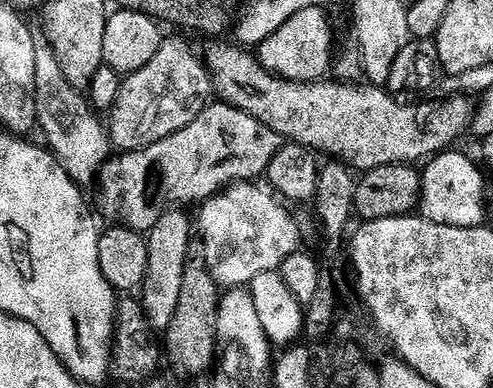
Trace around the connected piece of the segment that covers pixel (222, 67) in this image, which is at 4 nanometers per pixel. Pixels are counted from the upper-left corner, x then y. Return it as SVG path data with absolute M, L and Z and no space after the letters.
M213 41L209 44L207 66L213 76L213 90L222 103L229 103L243 113L251 113L263 125L275 129L282 140L308 147L314 153L326 151L329 157L340 161L357 173L379 169L383 165L417 165L442 151L450 150L453 143L465 130L470 130L475 119L475 103L465 93L450 94L450 99L433 99L430 103L401 103L398 96L390 95L384 86L364 85L356 87L353 83L296 83L272 75L259 62L252 50L240 45L228 47L225 41Z

